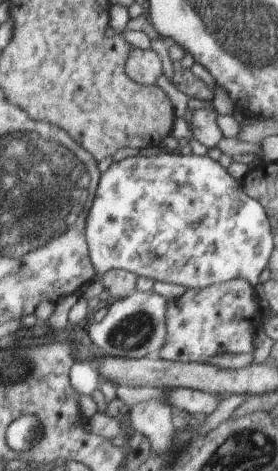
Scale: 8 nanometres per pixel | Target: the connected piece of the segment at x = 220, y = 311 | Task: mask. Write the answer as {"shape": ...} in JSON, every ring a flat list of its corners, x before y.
{"shape":[[231,279,204,289,187,288,178,299,166,303,166,343,158,351,164,361,176,363,207,362,220,349,223,354,251,353,254,329,262,323,260,309,254,301,254,289,246,279]]}

